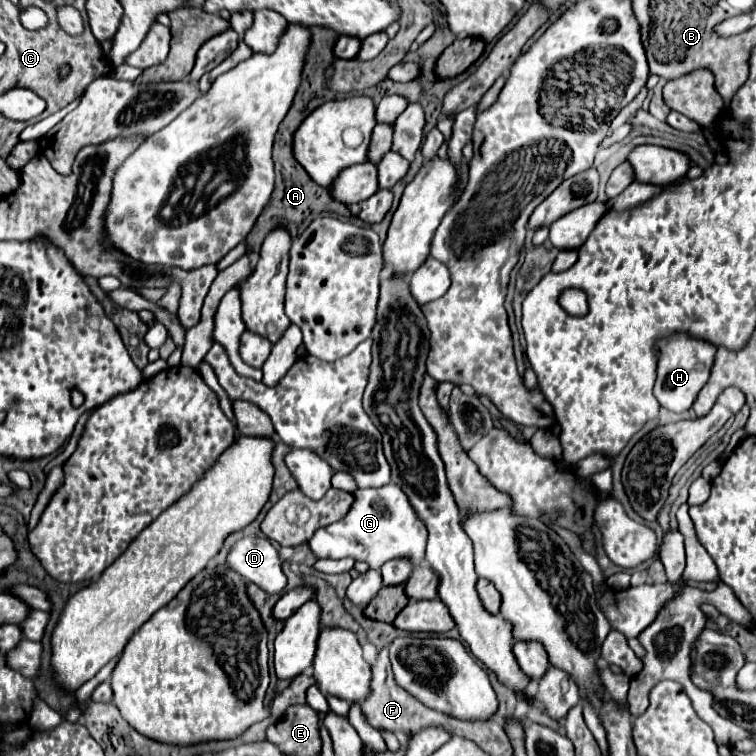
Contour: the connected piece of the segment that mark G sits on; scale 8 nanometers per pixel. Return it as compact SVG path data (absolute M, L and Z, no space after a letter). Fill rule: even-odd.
M389 483L381 489L357 489L353 495L355 503L351 511L341 521L317 529L315 535L307 541L315 557L353 557L357 561L369 563L373 569L379 569L391 559L407 559L415 567L423 565L427 529L423 523L419 523L419 519L415 519L415 511L407 495L395 483Z

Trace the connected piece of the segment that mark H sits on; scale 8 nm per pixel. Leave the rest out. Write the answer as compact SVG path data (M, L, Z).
M673 335L671 339L659 341L659 367L657 367L657 383L653 389L653 395L657 397L659 405L675 413L687 411L693 405L697 391L709 379L715 351L717 349L711 347L711 343L695 341L687 335Z

